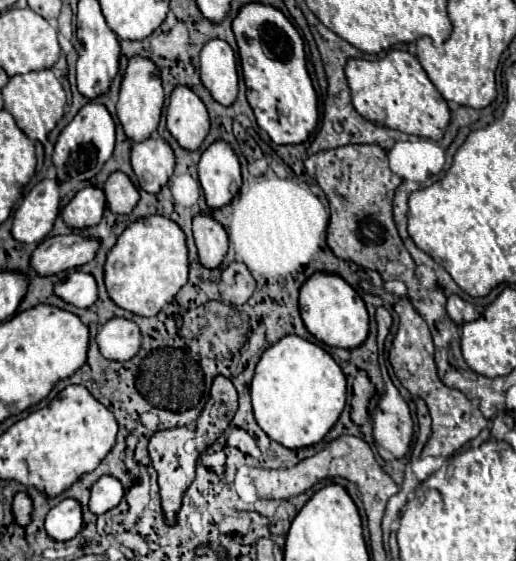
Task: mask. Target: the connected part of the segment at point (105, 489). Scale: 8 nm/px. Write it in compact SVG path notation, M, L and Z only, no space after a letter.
M102 476L92 486L88 508L92 514L104 514L104 512L112 510L114 506L118 506L122 496L124 496L122 484L112 476Z

